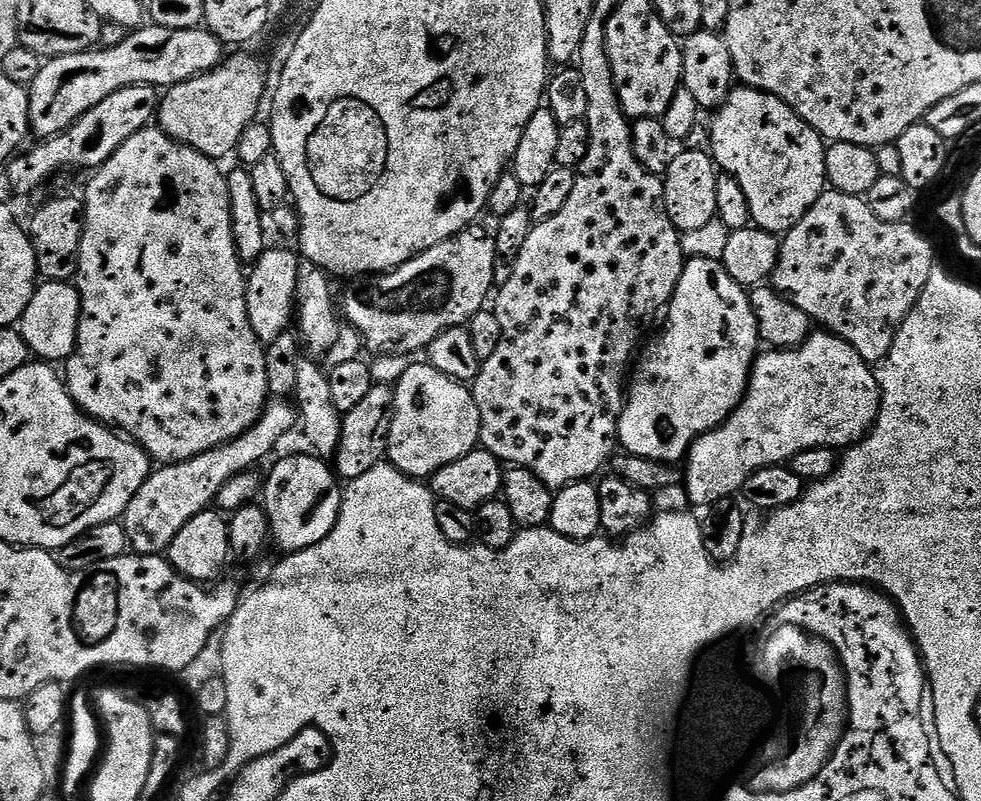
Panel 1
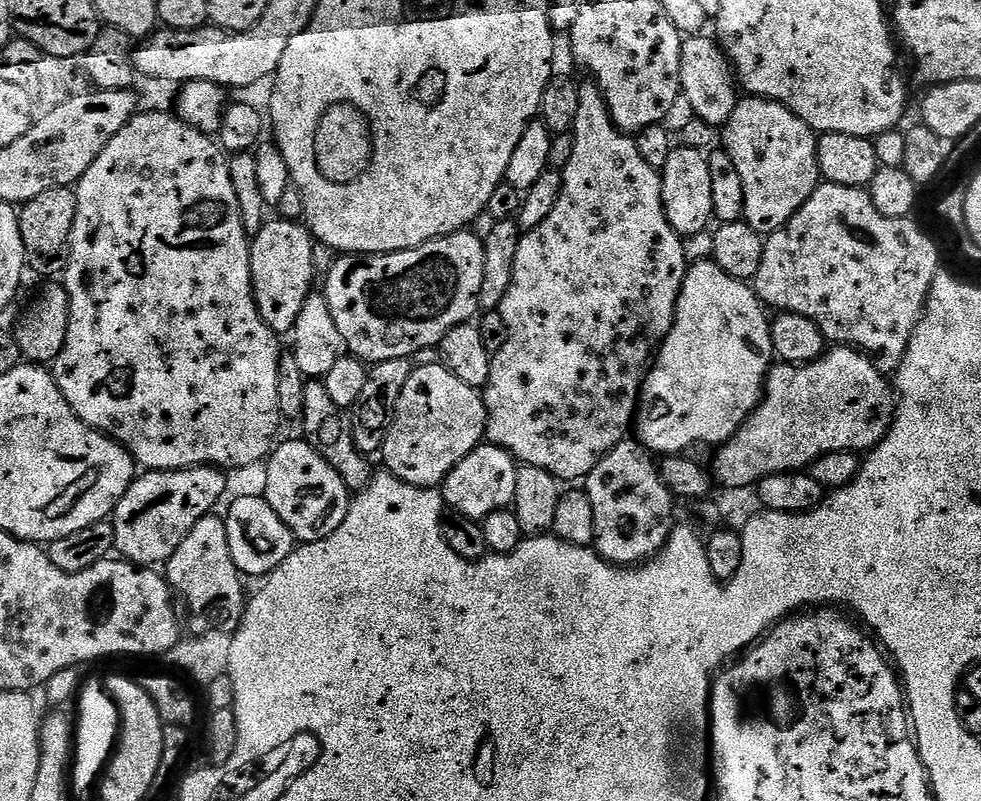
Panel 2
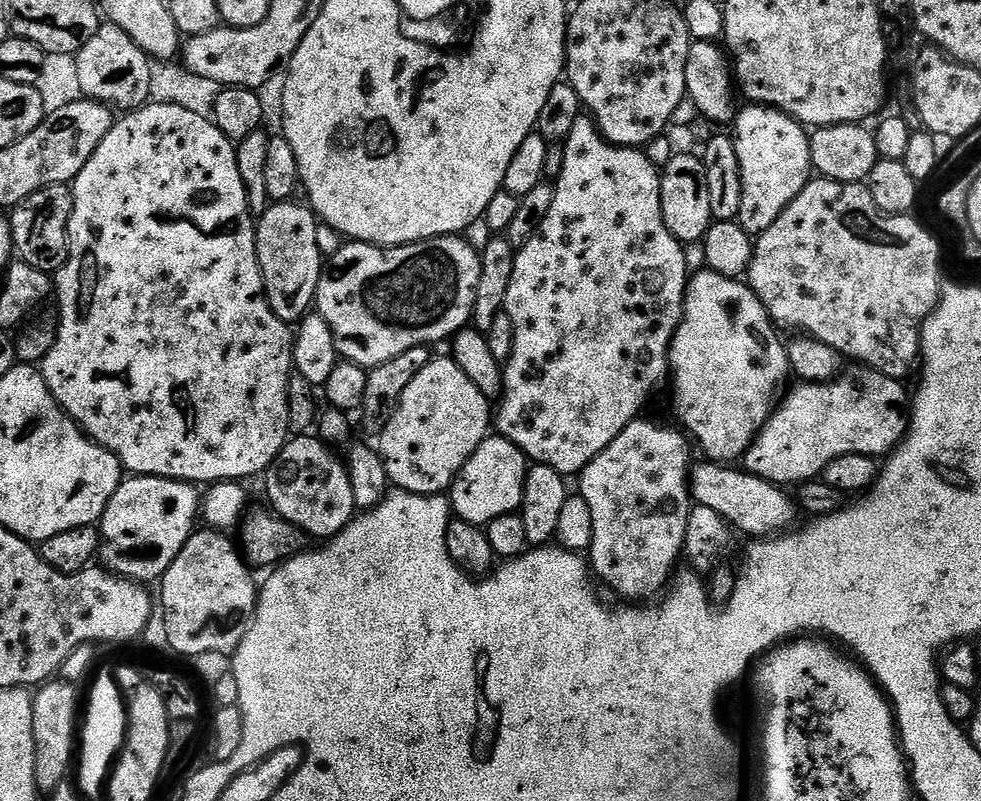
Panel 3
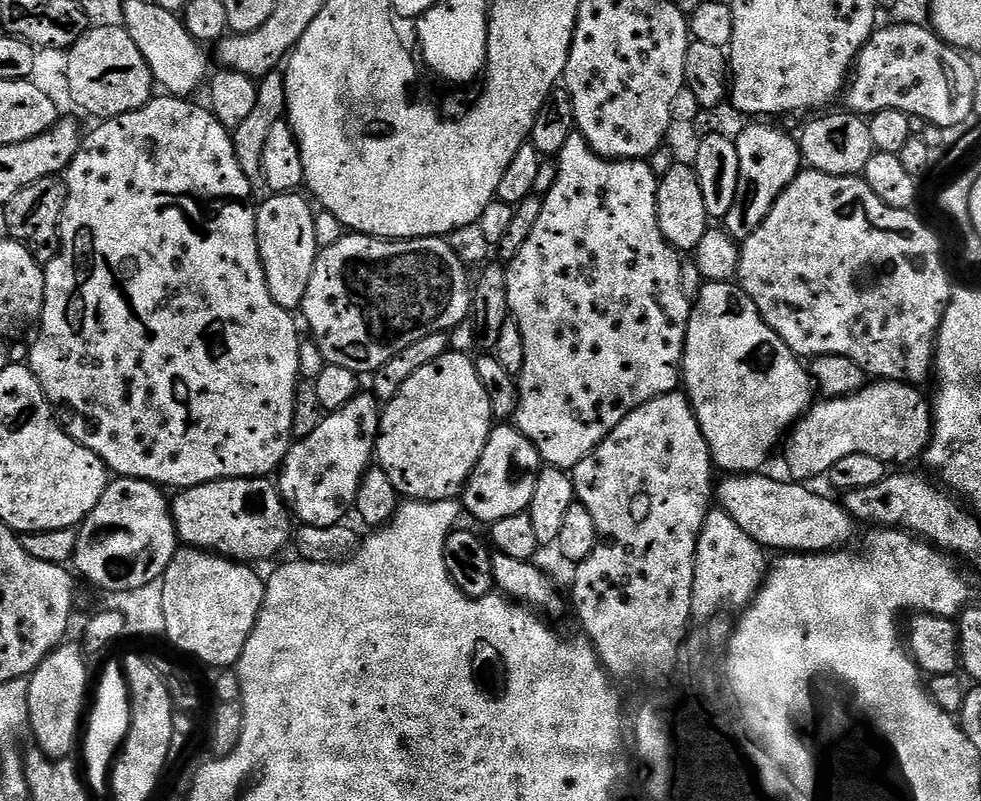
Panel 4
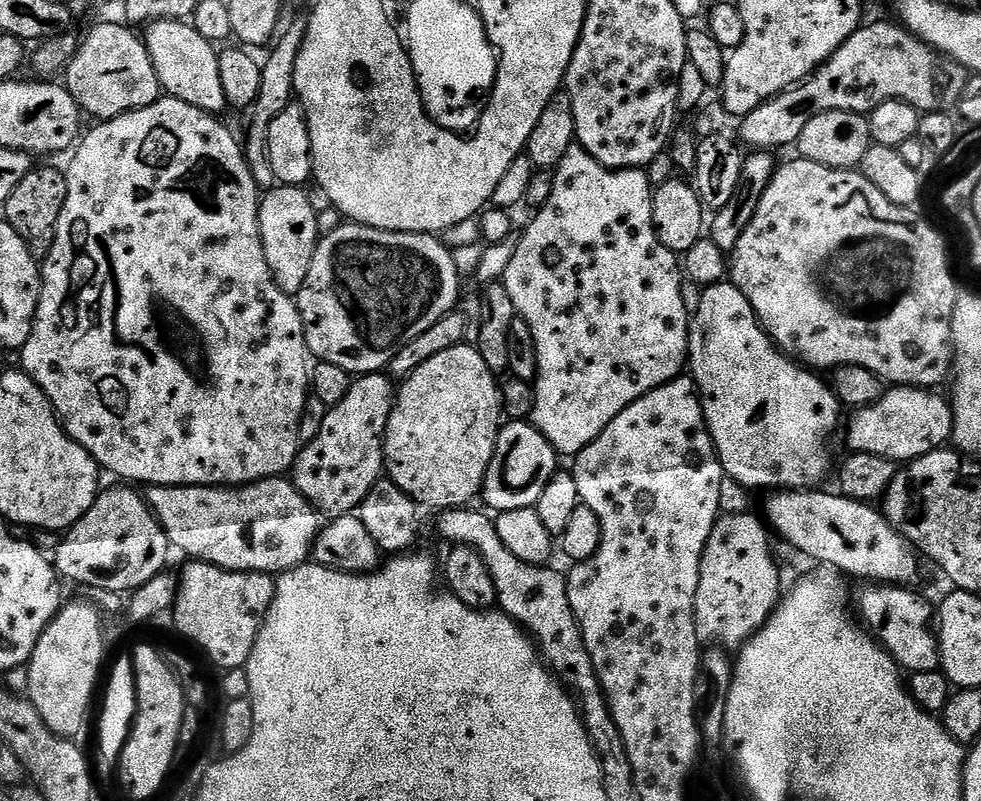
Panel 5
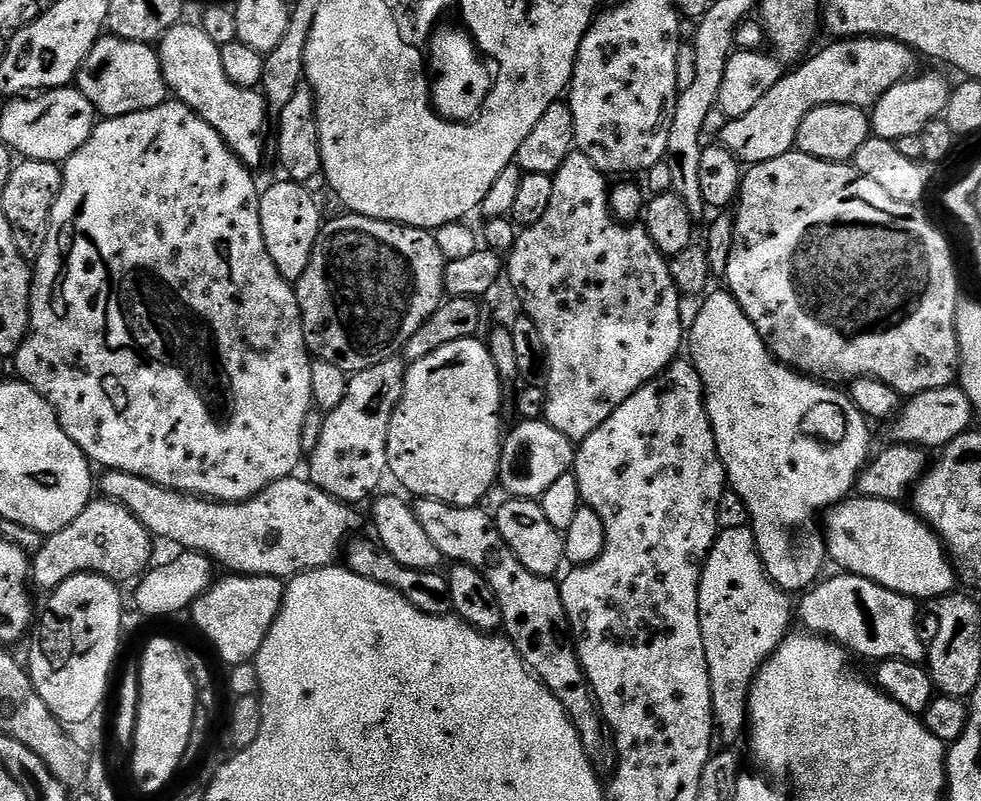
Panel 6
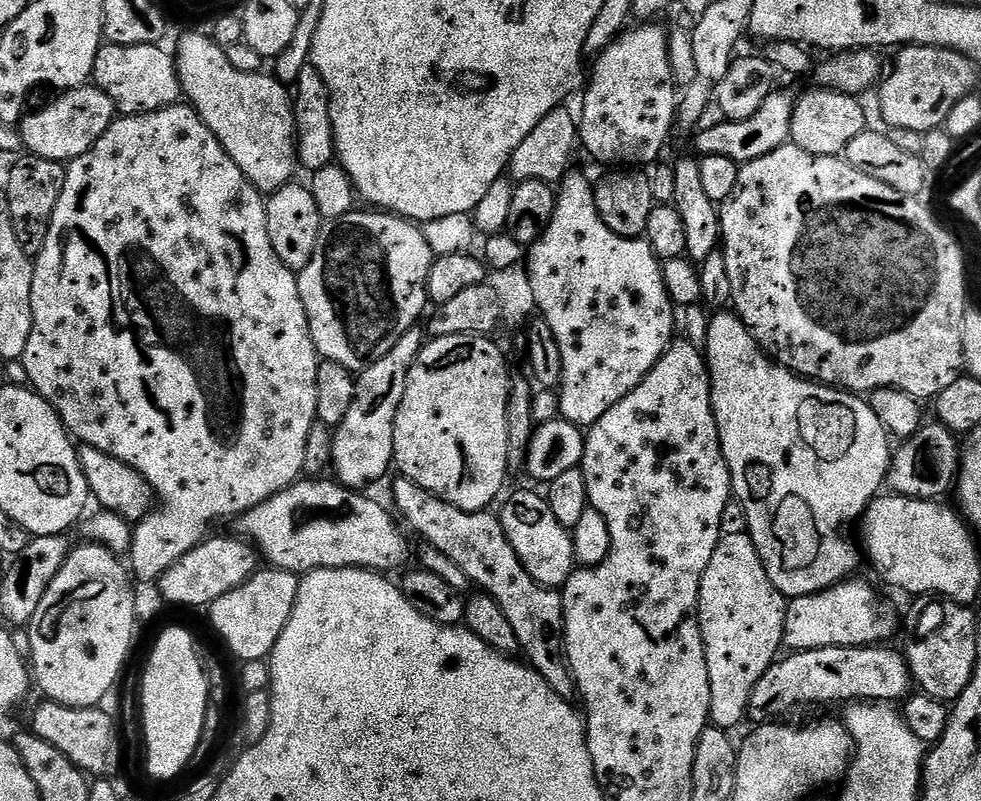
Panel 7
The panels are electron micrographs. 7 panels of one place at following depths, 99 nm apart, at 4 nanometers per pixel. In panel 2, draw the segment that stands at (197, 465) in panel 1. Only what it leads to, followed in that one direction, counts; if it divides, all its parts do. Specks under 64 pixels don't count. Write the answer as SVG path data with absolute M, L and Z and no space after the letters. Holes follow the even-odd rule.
M182 468L179 472L145 471L132 481L126 494L116 501L115 551L129 564L137 566L164 566L178 550L182 538L194 530L202 517L224 496L228 480L219 468Z

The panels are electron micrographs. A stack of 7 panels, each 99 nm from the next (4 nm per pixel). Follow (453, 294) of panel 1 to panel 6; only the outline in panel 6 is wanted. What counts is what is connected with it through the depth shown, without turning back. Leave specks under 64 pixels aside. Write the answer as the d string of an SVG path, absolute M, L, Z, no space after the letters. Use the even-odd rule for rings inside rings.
M343 214L337 220L332 220L323 225L320 230L320 236L316 240L316 245L310 258L310 266L306 266L306 274L302 274L300 280L295 281L296 297L300 307L300 317L304 323L304 341L308 344L309 353L315 359L334 362L346 373L361 372L370 366L378 366L378 362L386 362L393 359L403 349L406 342L410 342L410 337L414 335L414 330L438 310L438 306L445 299L444 290L444 266L445 258L442 250L438 248L438 242L431 231L422 228L407 228L404 224L391 224L385 220L375 220L365 216L355 214Z

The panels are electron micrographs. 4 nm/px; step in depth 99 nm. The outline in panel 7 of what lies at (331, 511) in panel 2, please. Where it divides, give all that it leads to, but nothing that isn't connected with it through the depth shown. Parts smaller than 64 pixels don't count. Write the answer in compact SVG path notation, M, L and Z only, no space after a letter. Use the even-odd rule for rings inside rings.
M414 327L402 334L398 342L394 342L394 350L390 350L390 354L359 373L354 402L350 402L350 411L340 424L335 425L332 434L331 471L336 472L335 479L344 487L367 489L364 488L367 484L382 479L387 474L388 467L393 467L394 418L398 414L402 394L406 394L406 378L410 374L410 366L414 366L425 343L425 333L419 327Z

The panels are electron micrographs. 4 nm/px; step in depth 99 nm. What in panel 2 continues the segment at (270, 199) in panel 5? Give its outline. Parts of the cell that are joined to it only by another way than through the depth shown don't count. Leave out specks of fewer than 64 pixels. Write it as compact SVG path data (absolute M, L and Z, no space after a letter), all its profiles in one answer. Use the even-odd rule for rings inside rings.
M269 219L263 230L256 236L251 237L250 247L252 250L252 289L256 305L260 311L262 322L270 326L270 330L277 334L291 333L298 321L298 314L302 311L309 295L314 292L312 279L317 279L314 266L314 237L303 223L295 224L292 220Z

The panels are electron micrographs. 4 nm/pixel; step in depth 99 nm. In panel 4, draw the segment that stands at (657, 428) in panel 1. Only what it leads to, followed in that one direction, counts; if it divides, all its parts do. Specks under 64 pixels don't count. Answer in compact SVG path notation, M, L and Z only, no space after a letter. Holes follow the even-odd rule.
M729 282L726 284L709 284L705 283L701 292L692 304L692 316L688 319L688 333L684 339L684 367L682 369L682 388L686 393L688 401L692 403L694 414L698 418L698 426L702 430L702 434L708 443L708 449L712 452L712 463L717 469L721 468L724 474L756 474L761 471L760 468L772 456L772 451L781 447L782 441L787 437L788 433L808 415L813 403L814 385L807 367L802 365L801 357L794 355L790 350L790 346L786 346L786 342L782 342L782 338L778 338L778 334L774 334L774 330L770 330L770 326L766 326L766 322L762 318L762 314L758 314L758 306L754 306L754 302L746 293L741 290L739 283Z

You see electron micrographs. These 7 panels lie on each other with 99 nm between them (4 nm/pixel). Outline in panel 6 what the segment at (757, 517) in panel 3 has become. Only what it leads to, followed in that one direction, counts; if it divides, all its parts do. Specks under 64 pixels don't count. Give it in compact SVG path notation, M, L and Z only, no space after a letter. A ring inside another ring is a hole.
M857 495L827 509L822 531L831 563L854 576L864 576L886 590L894 590L917 601L935 602L957 587L958 577L948 549L915 511L900 502L886 502Z

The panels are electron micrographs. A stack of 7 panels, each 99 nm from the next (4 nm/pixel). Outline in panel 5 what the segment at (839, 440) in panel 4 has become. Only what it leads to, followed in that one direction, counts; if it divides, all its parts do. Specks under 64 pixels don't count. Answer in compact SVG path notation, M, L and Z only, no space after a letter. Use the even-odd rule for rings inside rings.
M892 386L883 392L870 406L855 409L848 424L848 444L852 452L878 454L878 458L911 462L930 454L935 448L945 447L952 435L952 405L939 396L939 391L927 388Z

